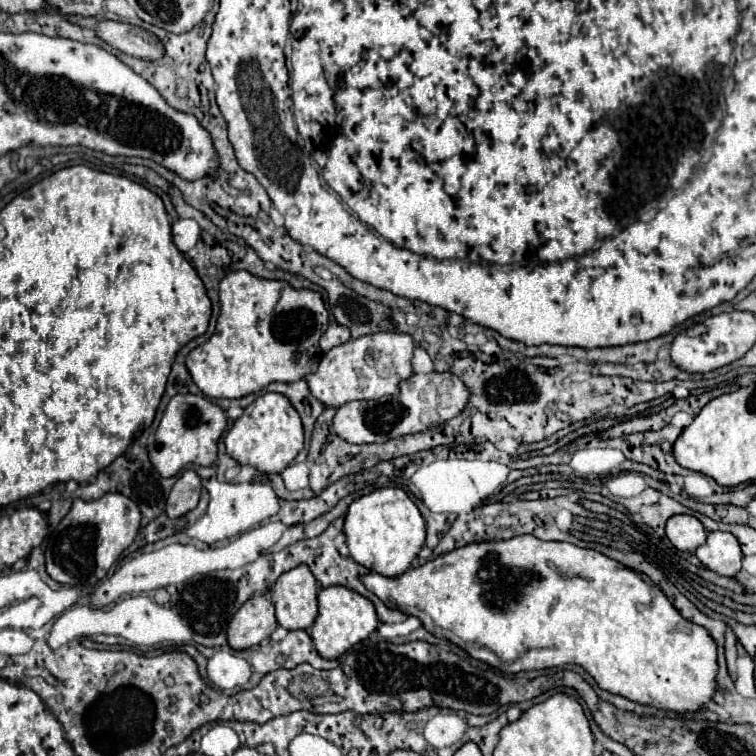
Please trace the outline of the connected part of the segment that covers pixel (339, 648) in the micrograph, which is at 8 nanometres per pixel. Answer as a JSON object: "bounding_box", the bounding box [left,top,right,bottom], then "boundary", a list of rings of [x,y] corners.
{"bounding_box":[309,585,379,659],"boundary":[[[335,585],[335,587],[321,589],[317,601],[319,601],[319,615],[309,633],[323,659],[341,657],[349,647],[367,639],[369,633],[373,633],[379,627],[379,619],[377,619],[373,603],[347,587]]]}

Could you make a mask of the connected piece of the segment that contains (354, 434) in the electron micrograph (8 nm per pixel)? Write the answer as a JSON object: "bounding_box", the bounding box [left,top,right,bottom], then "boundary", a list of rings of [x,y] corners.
{"bounding_box":[333,373,469,443],"boundary":[[[427,373],[413,375],[401,383],[401,393],[397,397],[381,397],[377,401],[351,401],[337,409],[333,419],[335,433],[349,443],[373,443],[387,441],[401,435],[421,433],[443,425],[445,421],[459,415],[469,401],[469,389],[453,373]]]}

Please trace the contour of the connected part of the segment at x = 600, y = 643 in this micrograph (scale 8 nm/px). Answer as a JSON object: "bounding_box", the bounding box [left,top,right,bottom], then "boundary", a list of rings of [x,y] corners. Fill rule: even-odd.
{"bounding_box":[359,535,717,713],"boundary":[[[519,535],[507,541],[483,541],[453,549],[395,579],[379,573],[367,573],[359,579],[387,607],[417,617],[431,635],[455,643],[471,657],[481,659],[481,647],[489,649],[507,673],[571,663],[583,667],[605,691],[677,713],[705,707],[717,691],[717,647],[711,635],[683,619],[665,593],[657,585],[651,587],[645,575],[593,549]],[[485,571],[499,573],[489,583],[485,581]]]}

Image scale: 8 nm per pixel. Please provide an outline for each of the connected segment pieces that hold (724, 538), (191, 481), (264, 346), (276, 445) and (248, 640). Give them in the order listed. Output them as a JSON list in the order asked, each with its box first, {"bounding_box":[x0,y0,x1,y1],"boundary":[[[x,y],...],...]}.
[{"bounding_box":[695,531,743,577],"boundary":[[[711,531],[705,545],[695,551],[695,557],[713,573],[725,577],[735,577],[743,561],[739,541],[731,533],[723,531]]]},{"bounding_box":[165,469,201,519],"boundary":[[[191,469],[183,471],[183,475],[177,479],[177,483],[171,489],[165,513],[171,519],[185,515],[187,511],[197,507],[199,493],[201,493],[201,479],[197,477],[197,473]]]},{"bounding_box":[185,271,329,399],"boundary":[[[233,271],[223,277],[219,283],[219,319],[217,329],[211,339],[199,347],[195,347],[185,365],[195,381],[195,385],[211,399],[241,399],[249,393],[257,393],[265,389],[273,381],[295,383],[311,373],[315,373],[321,349],[319,337],[325,333],[329,325],[329,313],[321,301],[319,293],[307,289],[293,289],[285,281],[267,281],[251,275],[249,271]]]},{"bounding_box":[225,393,303,473],"boundary":[[[265,393],[257,397],[225,437],[227,453],[239,465],[251,465],[261,473],[281,473],[303,449],[303,441],[303,425],[299,415],[279,393]]]},{"bounding_box":[227,595,277,651],"boundary":[[[263,595],[251,597],[247,603],[241,605],[241,609],[233,615],[229,623],[227,629],[229,647],[235,651],[249,649],[267,639],[275,629],[277,619],[273,603]]]}]

